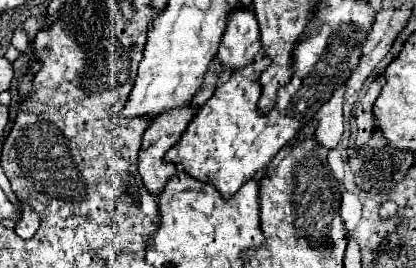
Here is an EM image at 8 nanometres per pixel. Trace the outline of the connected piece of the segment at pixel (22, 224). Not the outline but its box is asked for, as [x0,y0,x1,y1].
[16,210,40,240]

